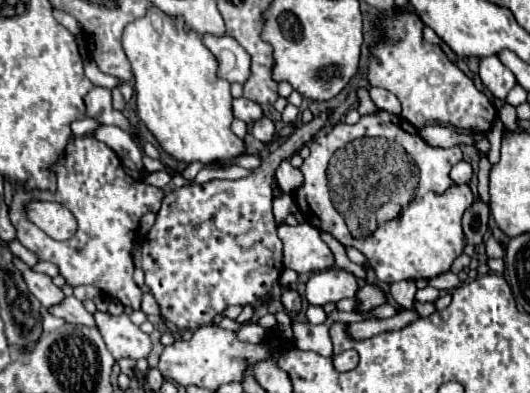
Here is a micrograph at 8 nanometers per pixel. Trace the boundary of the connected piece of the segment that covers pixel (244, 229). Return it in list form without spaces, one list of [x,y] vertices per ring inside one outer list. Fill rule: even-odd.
[[[326,109],[324,113],[316,115],[310,123],[300,125],[296,129],[296,133],[286,139],[286,143],[282,143],[276,151],[268,153],[268,157],[262,159],[262,165],[258,169],[254,169],[244,179],[238,179],[238,181],[220,181],[220,179],[214,179],[214,181],[208,181],[208,183],[202,183],[202,185],[184,185],[184,187],[178,187],[178,189],[172,189],[172,191],[166,193],[166,197],[162,201],[162,207],[160,207],[160,211],[156,215],[156,223],[152,225],[152,229],[148,231],[148,235],[146,235],[144,243],[142,243],[142,269],[144,269],[144,275],[146,275],[146,285],[148,285],[150,293],[154,295],[154,299],[156,299],[156,303],[160,307],[160,317],[164,321],[174,323],[178,329],[190,329],[190,331],[194,331],[194,329],[198,329],[202,325],[212,323],[216,319],[216,315],[222,315],[222,311],[226,307],[230,307],[230,305],[254,305],[254,303],[258,303],[260,299],[264,299],[272,291],[276,279],[280,277],[280,273],[284,269],[284,265],[282,265],[282,241],[276,235],[276,221],[274,221],[274,215],[272,215],[272,181],[274,181],[274,171],[278,169],[280,161],[290,159],[302,145],[306,145],[326,125],[326,121],[328,121],[330,115],[332,115],[332,109]]]

